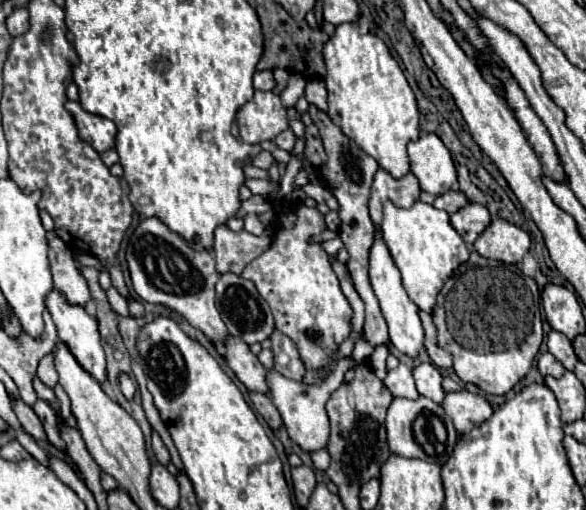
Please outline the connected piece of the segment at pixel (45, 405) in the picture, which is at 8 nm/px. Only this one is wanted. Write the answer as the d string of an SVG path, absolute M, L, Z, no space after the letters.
M38 399L32 409L34 409L36 415L40 417L40 421L42 421L44 429L46 429L46 435L48 435L48 439L50 439L50 443L52 443L56 449L62 449L62 451L64 451L64 449L66 449L66 447L64 447L64 441L62 441L62 437L60 437L60 433L58 433L58 429L56 429L56 421L58 421L56 409L54 409L48 401L44 401L44 399Z

